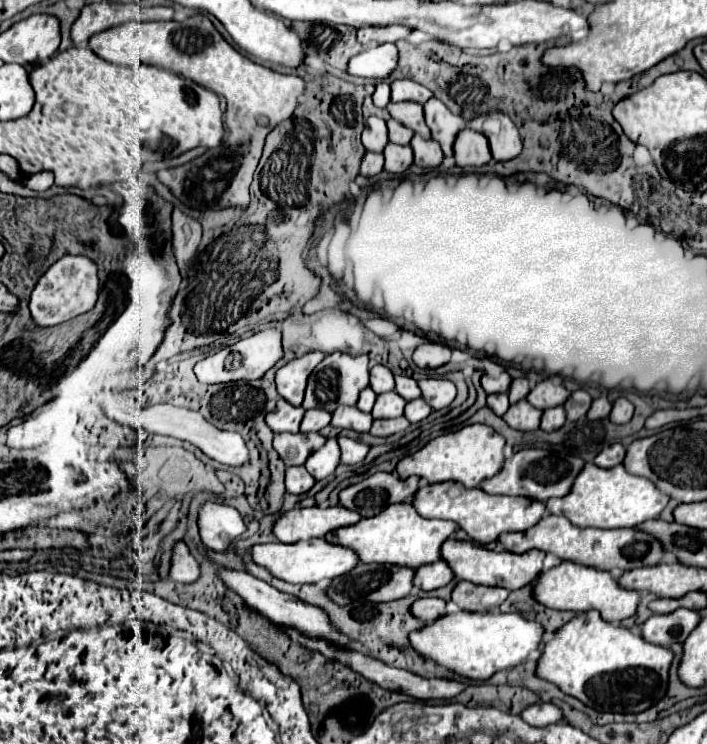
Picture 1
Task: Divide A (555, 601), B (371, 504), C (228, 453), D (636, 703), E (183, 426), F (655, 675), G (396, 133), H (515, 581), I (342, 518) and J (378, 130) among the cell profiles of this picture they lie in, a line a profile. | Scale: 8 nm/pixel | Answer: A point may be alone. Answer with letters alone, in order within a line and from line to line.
A
B
C E
D F
G
H
I
J

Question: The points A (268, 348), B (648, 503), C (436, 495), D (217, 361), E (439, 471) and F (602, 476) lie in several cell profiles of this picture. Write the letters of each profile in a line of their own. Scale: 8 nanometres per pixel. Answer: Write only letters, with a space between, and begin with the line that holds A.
A D
B F
C
E

